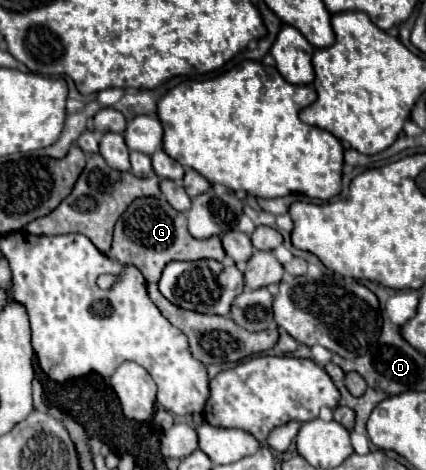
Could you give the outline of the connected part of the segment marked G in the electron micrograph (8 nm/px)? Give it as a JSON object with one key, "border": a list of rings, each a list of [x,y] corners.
{"border":[[[162,196],[158,198],[138,198],[134,200],[126,212],[118,218],[114,228],[112,250],[108,252],[110,260],[116,260],[124,266],[136,266],[146,282],[158,282],[164,266],[172,260],[200,260],[214,258],[218,262],[226,260],[226,252],[222,252],[222,242],[218,236],[210,236],[206,240],[196,240],[190,236],[186,228],[186,216],[174,210]]]}

